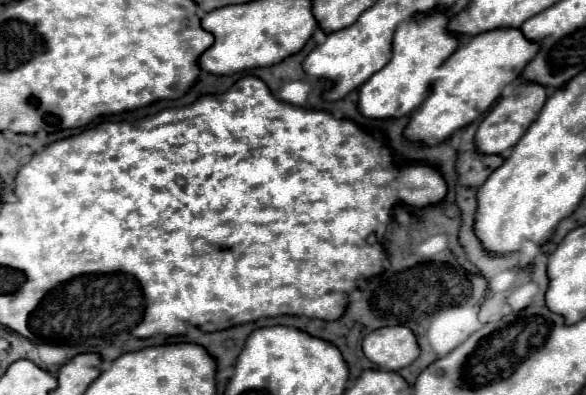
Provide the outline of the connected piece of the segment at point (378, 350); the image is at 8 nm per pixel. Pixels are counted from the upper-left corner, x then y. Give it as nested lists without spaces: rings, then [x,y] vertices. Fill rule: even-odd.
[[[385,326],[363,338],[363,354],[381,370],[401,370],[419,356],[413,332],[405,326]]]

